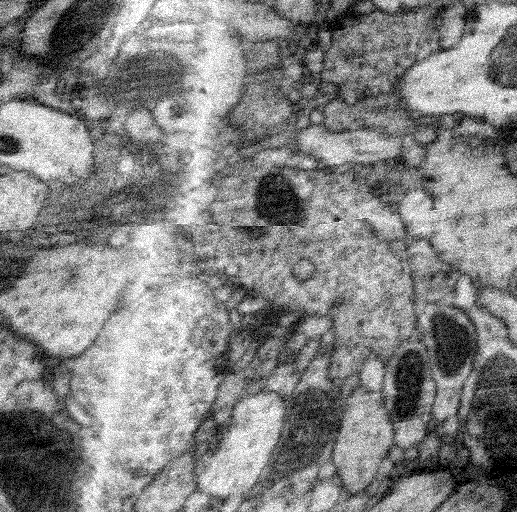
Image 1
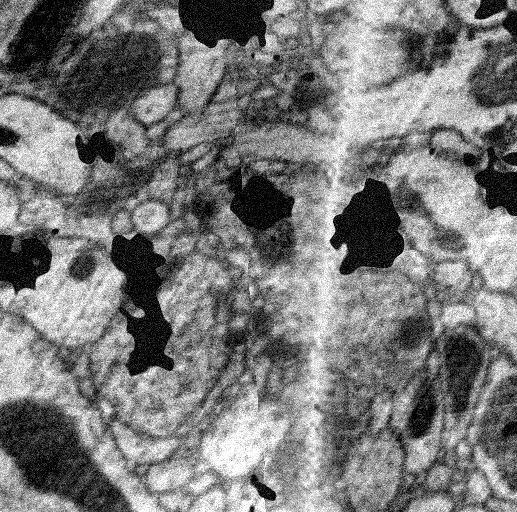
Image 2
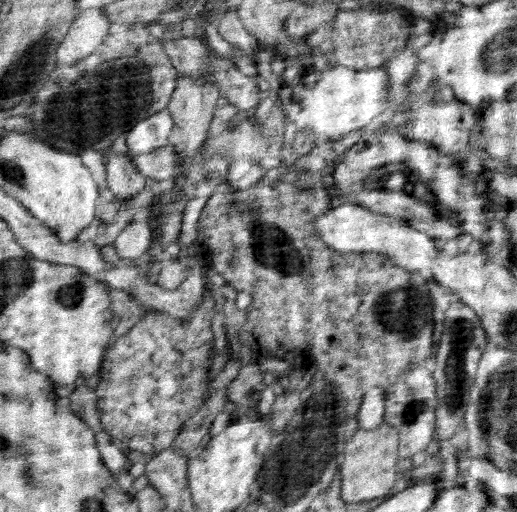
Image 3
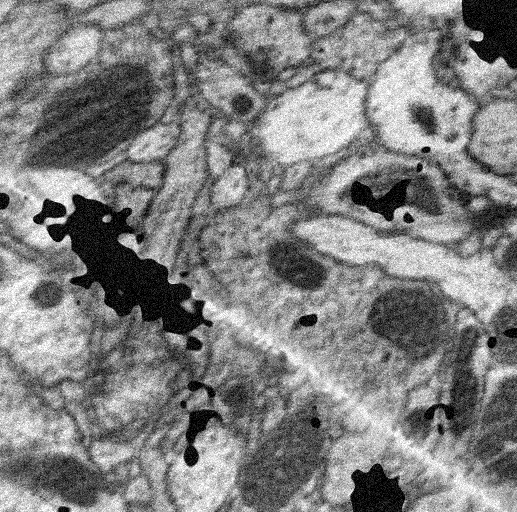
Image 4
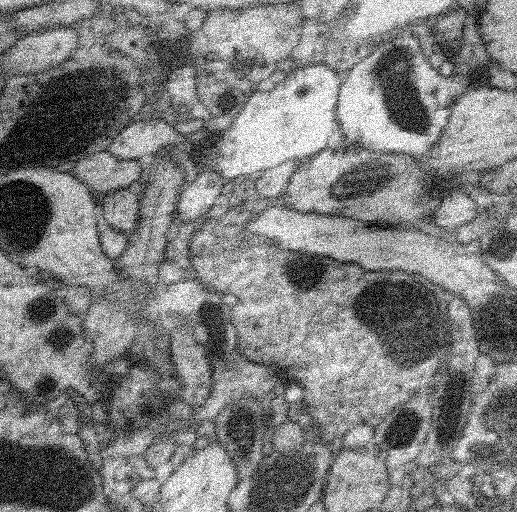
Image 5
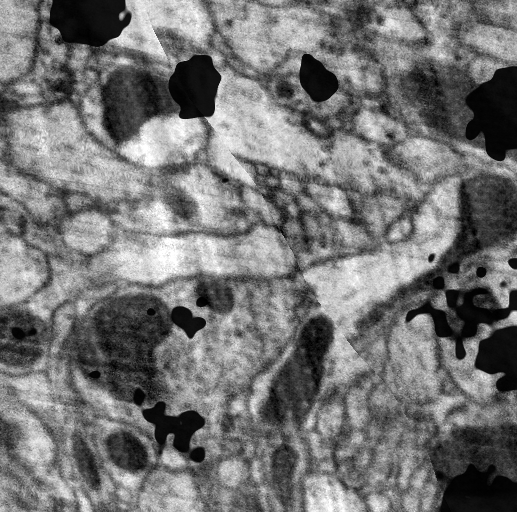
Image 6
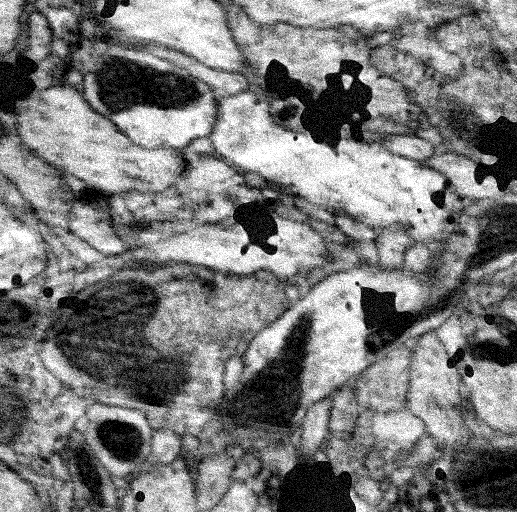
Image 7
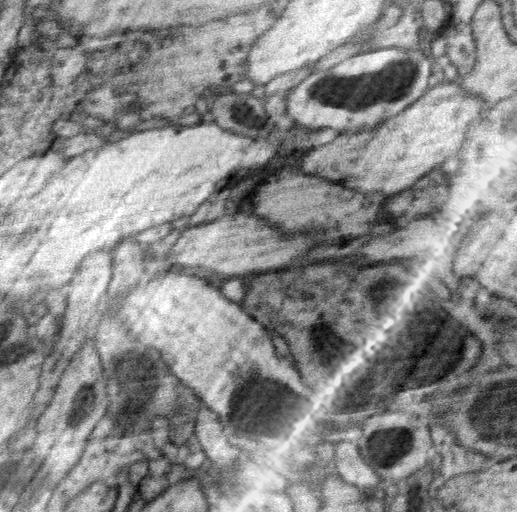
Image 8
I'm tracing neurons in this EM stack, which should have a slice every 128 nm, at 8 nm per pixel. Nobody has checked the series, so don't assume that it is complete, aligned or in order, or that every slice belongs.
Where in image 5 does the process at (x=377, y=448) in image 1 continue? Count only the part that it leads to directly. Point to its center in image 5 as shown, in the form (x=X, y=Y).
(x=357, y=482)

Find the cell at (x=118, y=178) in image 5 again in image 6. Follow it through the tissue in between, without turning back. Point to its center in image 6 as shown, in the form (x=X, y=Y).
(x=427, y=158)

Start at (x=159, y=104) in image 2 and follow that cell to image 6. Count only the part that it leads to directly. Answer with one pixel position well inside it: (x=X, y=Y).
(x=381, y=128)

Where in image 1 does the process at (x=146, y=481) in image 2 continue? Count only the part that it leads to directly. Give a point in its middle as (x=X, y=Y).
(x=164, y=498)

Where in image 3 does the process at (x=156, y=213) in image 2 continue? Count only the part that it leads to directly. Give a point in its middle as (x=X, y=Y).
(x=136, y=239)

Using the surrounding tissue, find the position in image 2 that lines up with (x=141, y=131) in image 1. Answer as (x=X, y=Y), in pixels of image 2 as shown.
(x=123, y=116)

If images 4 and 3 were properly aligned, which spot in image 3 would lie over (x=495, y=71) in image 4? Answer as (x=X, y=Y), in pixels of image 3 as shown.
(x=486, y=65)

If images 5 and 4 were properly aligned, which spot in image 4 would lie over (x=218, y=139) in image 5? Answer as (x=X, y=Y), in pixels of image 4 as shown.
(x=227, y=145)

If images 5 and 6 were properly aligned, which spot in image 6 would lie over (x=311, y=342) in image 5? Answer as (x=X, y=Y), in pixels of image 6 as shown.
(x=214, y=358)

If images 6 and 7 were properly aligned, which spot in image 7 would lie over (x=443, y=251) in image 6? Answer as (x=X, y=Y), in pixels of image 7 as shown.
(x=452, y=267)

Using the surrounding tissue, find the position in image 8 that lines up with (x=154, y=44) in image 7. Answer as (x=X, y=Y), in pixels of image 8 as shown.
(x=368, y=37)

